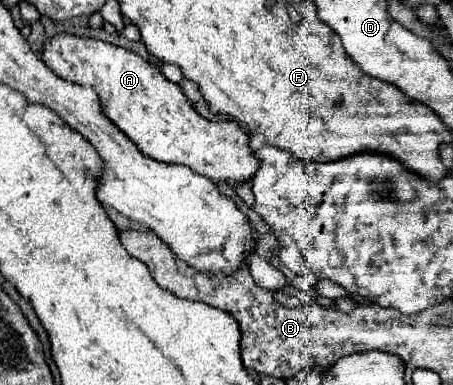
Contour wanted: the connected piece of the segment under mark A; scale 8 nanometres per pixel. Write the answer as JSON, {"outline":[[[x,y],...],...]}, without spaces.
{"outline":[[[57,34],[51,44],[43,46],[41,60],[59,78],[93,86],[105,114],[115,120],[117,128],[121,128],[149,158],[167,164],[183,164],[209,180],[223,180],[235,186],[245,184],[255,176],[259,158],[249,148],[249,132],[233,120],[229,120],[229,124],[213,124],[201,118],[179,84],[169,82],[159,68],[135,52],[93,38]]]}

